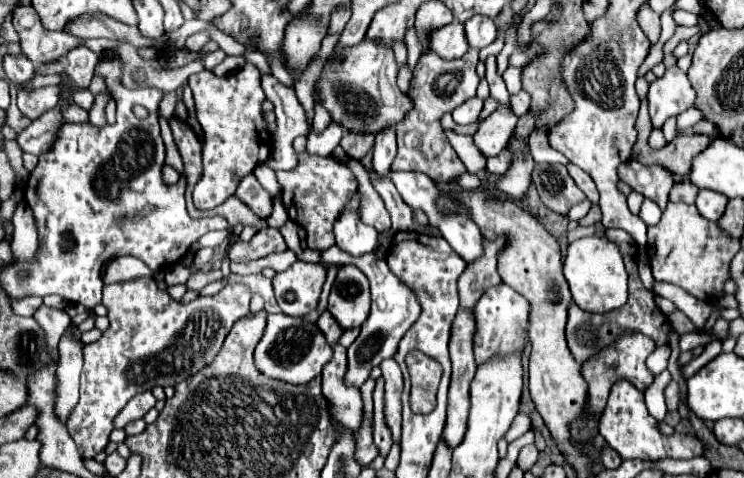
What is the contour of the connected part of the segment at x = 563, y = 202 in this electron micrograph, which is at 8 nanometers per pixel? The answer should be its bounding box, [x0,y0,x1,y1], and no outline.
[532,163,586,215]

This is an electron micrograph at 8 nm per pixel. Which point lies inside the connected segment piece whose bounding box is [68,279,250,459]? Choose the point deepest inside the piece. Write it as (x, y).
(153, 339)

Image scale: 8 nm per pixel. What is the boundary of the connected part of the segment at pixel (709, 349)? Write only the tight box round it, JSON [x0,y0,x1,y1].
[684,341,722,379]

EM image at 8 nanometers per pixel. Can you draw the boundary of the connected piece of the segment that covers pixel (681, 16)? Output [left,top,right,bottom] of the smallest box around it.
[673,10,698,26]

